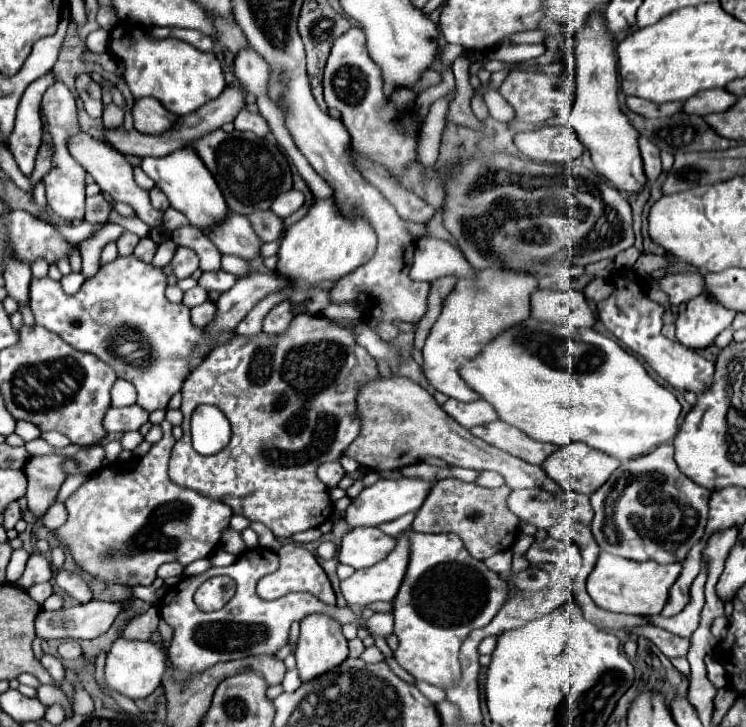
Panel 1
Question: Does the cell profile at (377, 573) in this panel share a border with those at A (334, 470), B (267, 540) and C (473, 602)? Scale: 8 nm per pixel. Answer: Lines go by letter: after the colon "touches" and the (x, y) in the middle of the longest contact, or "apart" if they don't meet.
A: apart
B: apart
C: touches (407, 566)

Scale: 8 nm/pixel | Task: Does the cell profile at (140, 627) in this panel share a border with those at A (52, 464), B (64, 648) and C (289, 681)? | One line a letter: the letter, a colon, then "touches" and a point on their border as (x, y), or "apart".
A: apart
B: apart
C: apart

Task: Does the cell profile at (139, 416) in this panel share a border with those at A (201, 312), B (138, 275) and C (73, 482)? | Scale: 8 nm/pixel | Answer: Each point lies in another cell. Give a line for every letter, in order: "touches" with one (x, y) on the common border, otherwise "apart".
A: apart
B: touches (142, 407)
C: apart

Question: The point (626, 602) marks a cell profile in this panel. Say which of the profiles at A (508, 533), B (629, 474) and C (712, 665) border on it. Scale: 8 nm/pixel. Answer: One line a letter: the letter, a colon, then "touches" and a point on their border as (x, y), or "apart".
A: apart
B: touches (638, 560)
C: apart

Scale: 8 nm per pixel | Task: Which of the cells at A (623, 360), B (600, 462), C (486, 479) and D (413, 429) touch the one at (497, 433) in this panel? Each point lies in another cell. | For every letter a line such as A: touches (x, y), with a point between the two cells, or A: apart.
A: touches (527, 433)
B: touches (548, 456)
C: apart
D: touches (502, 449)

